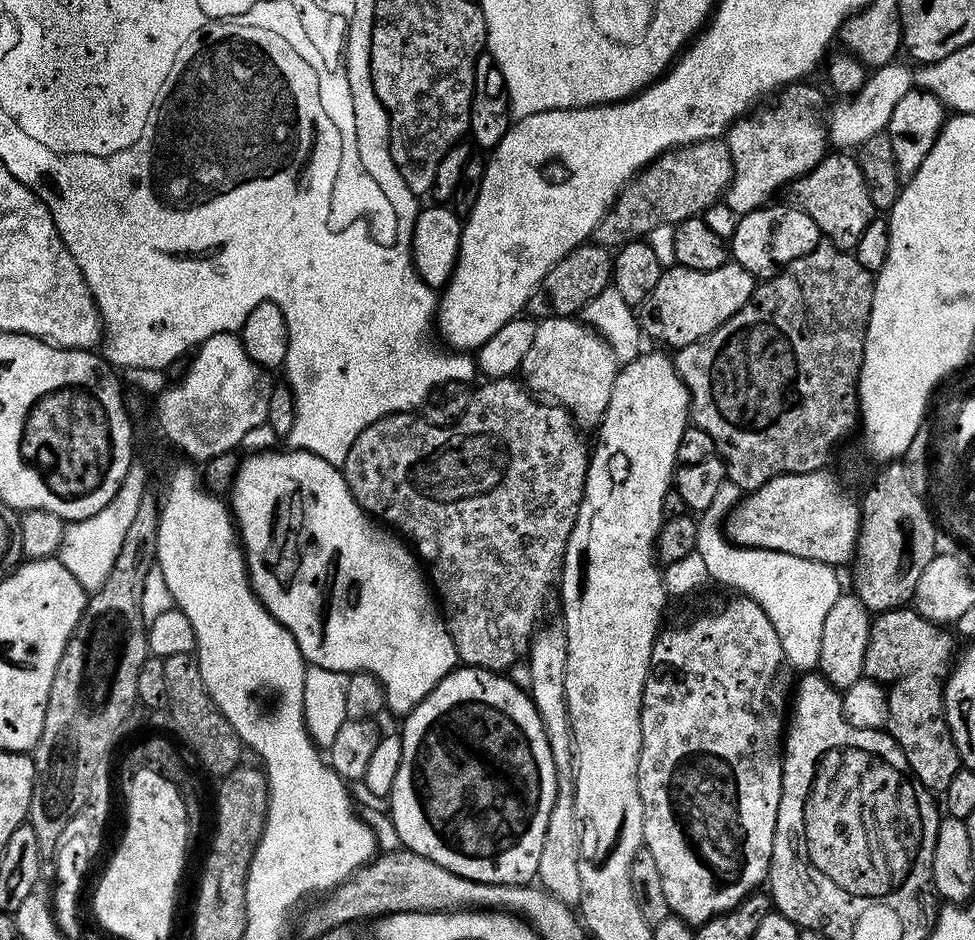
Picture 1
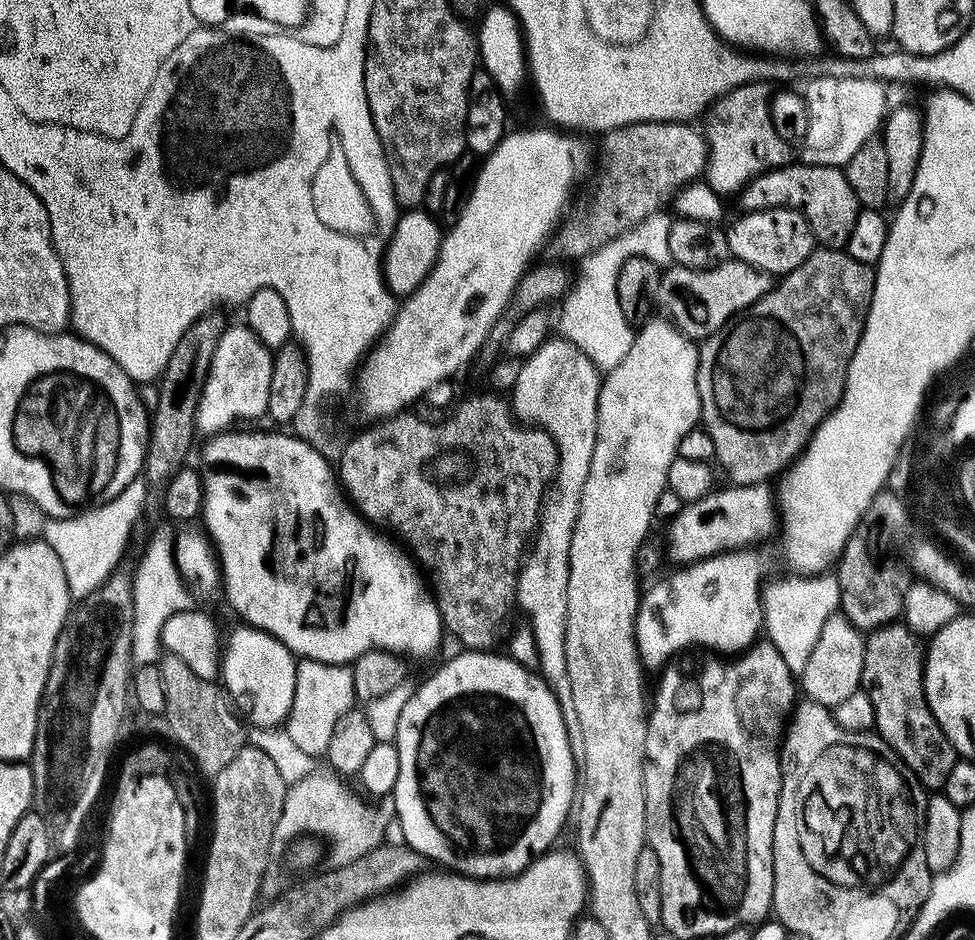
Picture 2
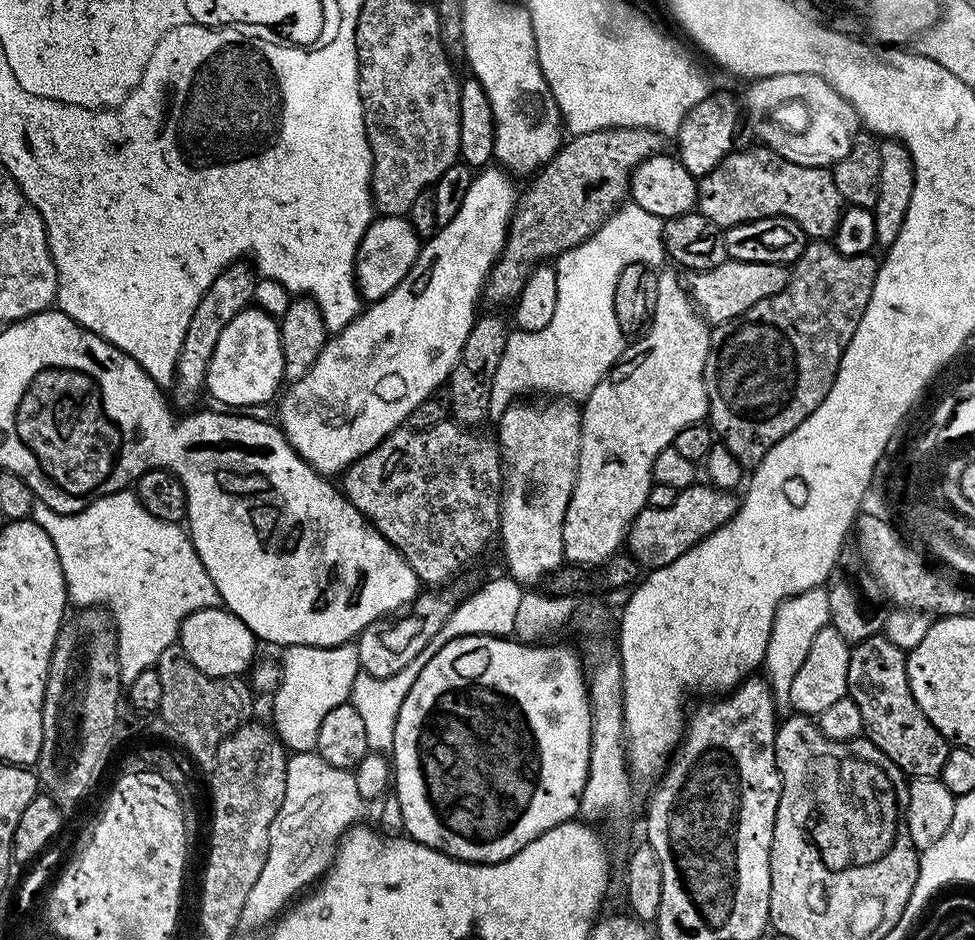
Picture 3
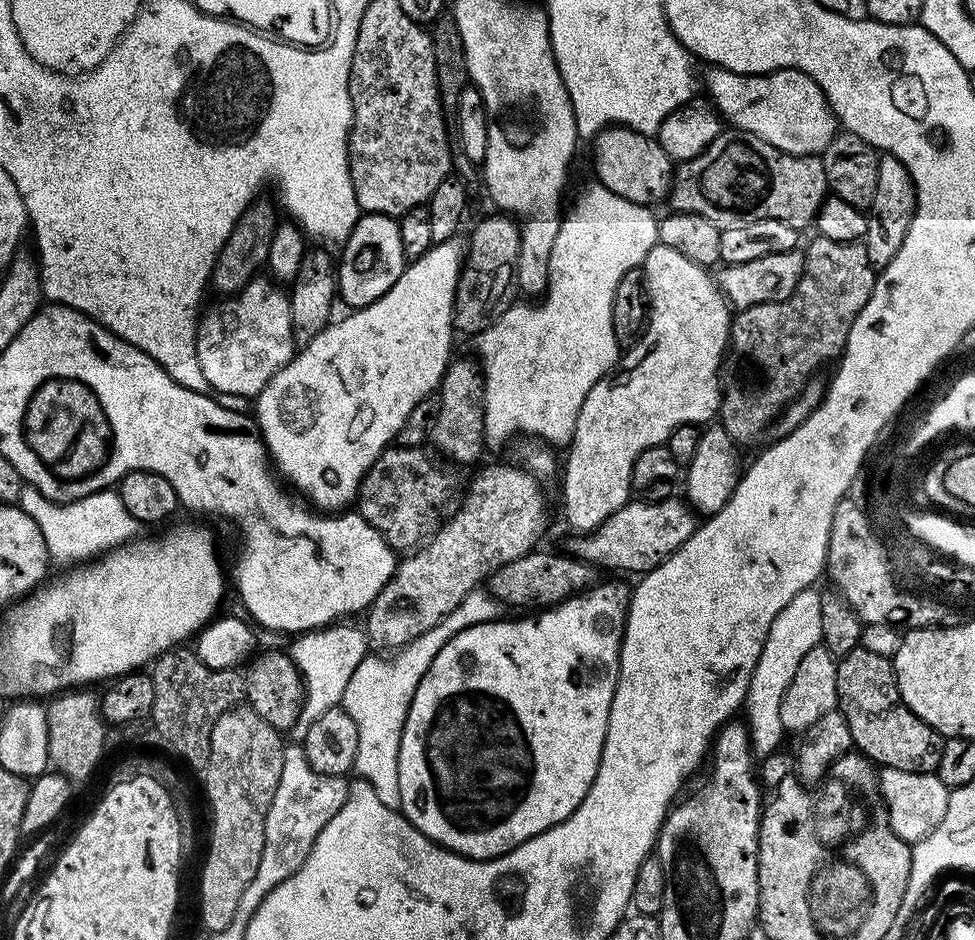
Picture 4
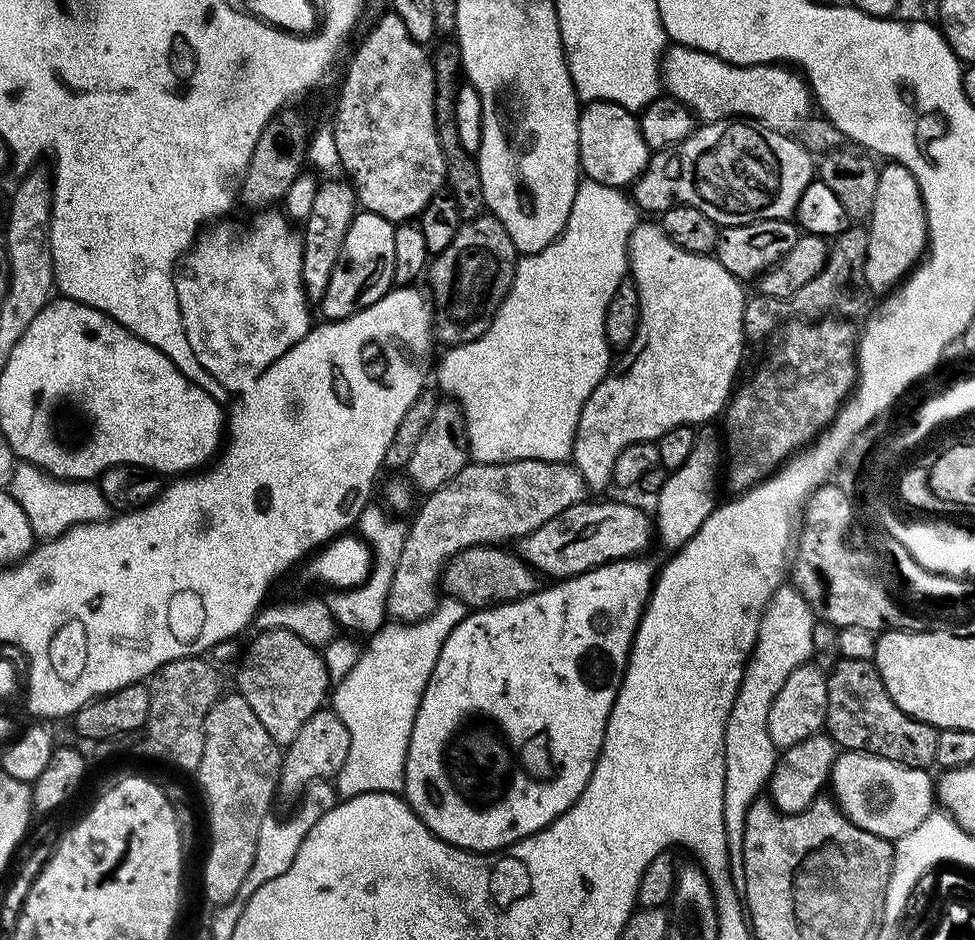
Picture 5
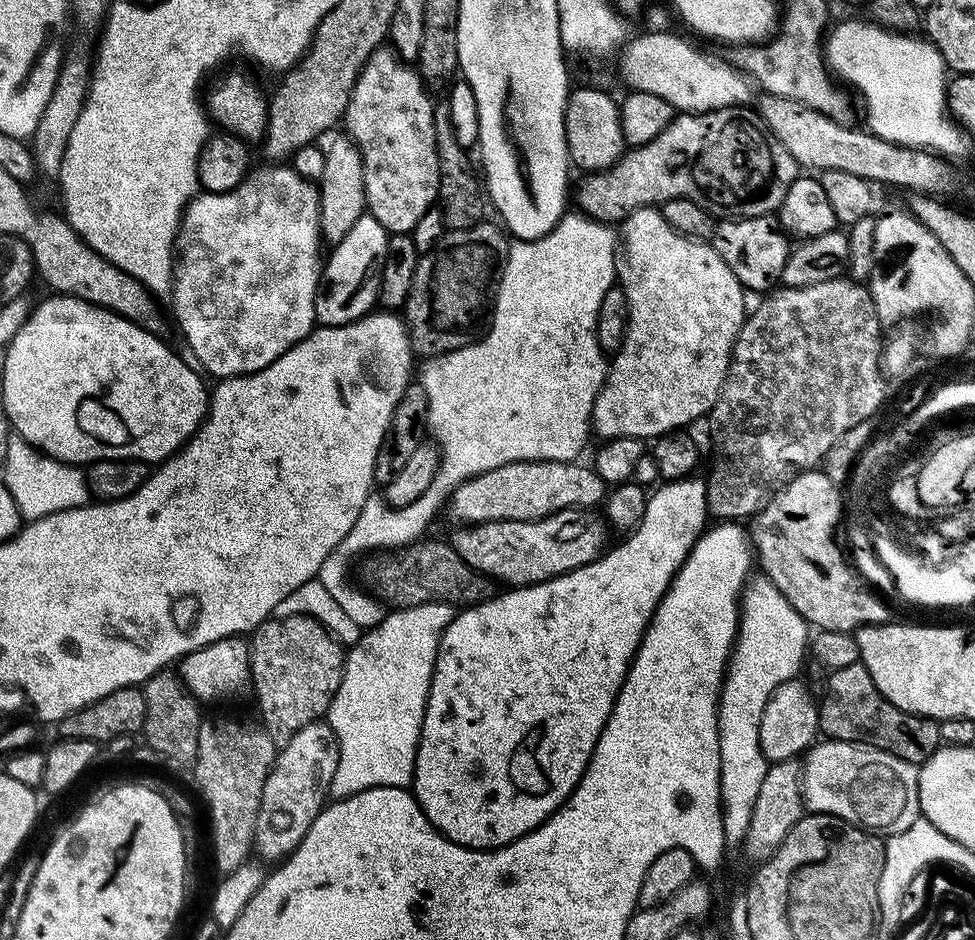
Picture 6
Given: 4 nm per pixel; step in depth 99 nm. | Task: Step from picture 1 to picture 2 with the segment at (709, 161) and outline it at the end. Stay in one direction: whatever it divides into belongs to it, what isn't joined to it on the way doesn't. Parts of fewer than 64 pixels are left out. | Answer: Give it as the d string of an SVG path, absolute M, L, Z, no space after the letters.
M647 120L644 124L627 124L621 128L611 128L603 133L600 140L600 169L592 180L592 189L585 200L577 199L574 207L560 221L555 232L548 238L546 245L547 259L552 262L579 262L594 250L606 246L606 242L614 242L618 234L626 234L642 218L650 218L650 214L661 211L664 203L671 201L676 193L686 185L699 181L708 164L708 144L704 141L704 133L699 127L688 122L675 120Z

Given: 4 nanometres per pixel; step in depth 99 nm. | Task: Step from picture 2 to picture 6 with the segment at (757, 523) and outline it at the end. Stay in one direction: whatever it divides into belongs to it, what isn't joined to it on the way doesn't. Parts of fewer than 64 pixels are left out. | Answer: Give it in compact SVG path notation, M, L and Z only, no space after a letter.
M563 508L561 512L554 512L551 516L544 516L541 520L495 520L494 522L482 522L481 524L469 524L467 526L457 527L457 532L450 537L450 543L454 550L458 550L458 554L463 560L470 565L471 568L476 568L478 571L484 573L485 576L491 576L493 581L500 582L505 580L505 585L508 586L523 586L526 584L540 584L544 580L552 580L556 576L564 576L568 572L572 572L575 568L586 566L591 560L596 560L605 551L606 543L604 539L607 538L609 529L606 527L605 521L600 520L595 516L595 511L587 508Z

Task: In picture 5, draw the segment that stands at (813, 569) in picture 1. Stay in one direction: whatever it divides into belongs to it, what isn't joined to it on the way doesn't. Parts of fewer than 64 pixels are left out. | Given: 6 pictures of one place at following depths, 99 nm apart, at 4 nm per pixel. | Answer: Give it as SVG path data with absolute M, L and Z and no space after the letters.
M781 586L773 594L764 617L752 656L744 667L744 677L738 698L724 735L724 825L728 843L728 867L732 869L732 885L737 890L746 886L744 873L744 831L746 814L750 806L767 789L772 771L778 759L778 749L770 738L770 706L778 698L778 690L786 686L786 678L798 670L798 666L813 659L812 639L817 621L812 608L794 586Z

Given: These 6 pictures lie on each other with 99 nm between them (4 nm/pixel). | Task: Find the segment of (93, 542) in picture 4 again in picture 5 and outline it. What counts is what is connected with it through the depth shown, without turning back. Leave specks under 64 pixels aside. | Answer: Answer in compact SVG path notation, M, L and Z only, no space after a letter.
M17 463L14 482L10 482L7 491L11 492L14 502L22 506L26 518L30 518L33 537L40 542L61 536L63 532L79 524L95 524L96 521L107 520L110 516L110 509L99 483L60 480L33 464Z

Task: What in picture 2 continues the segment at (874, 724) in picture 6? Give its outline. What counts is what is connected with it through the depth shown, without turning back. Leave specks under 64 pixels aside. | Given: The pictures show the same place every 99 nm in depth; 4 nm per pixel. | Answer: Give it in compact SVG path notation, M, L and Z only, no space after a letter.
M903 622L883 624L876 631L867 633L860 682L862 690L874 705L875 735L881 736L890 746L890 750L894 750L894 754L898 754L898 758L906 762L906 766L920 779L925 789L940 790L943 789L946 777L950 775L950 770L956 765L958 757L942 726L938 726L924 697L924 654L925 649L921 641L915 632L910 631L907 624Z

